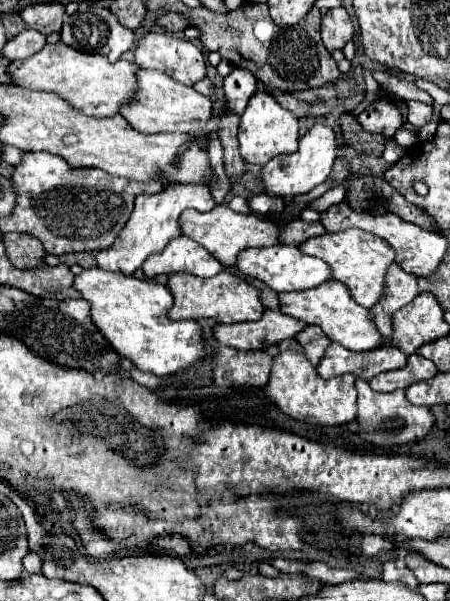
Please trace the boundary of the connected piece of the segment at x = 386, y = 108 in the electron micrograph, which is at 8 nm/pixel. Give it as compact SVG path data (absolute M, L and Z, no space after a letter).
M378 98L362 114L358 114L358 122L368 132L380 132L380 134L392 138L394 132L402 126L402 114L392 100Z

